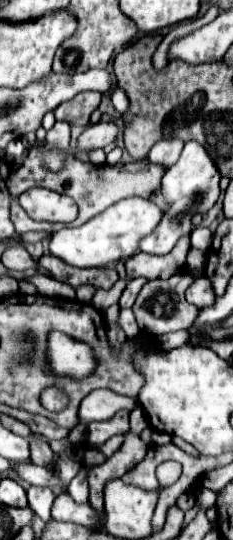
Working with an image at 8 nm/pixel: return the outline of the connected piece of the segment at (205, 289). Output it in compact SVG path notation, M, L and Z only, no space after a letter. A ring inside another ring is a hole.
M199 277L199 279L195 279L195 283L187 289L185 297L187 297L189 303L197 305L199 309L211 307L211 305L215 303L215 301L213 301L213 299L215 299L215 295L213 295L213 287L211 287L211 283L209 283L207 277Z

